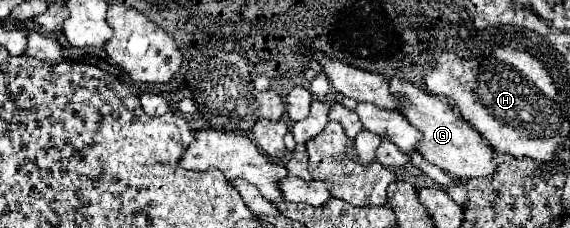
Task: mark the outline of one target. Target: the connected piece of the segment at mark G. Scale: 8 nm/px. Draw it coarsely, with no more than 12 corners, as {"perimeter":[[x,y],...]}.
{"perimeter":[[393,76],[417,150],[443,172],[489,178],[493,150],[451,106]]}

